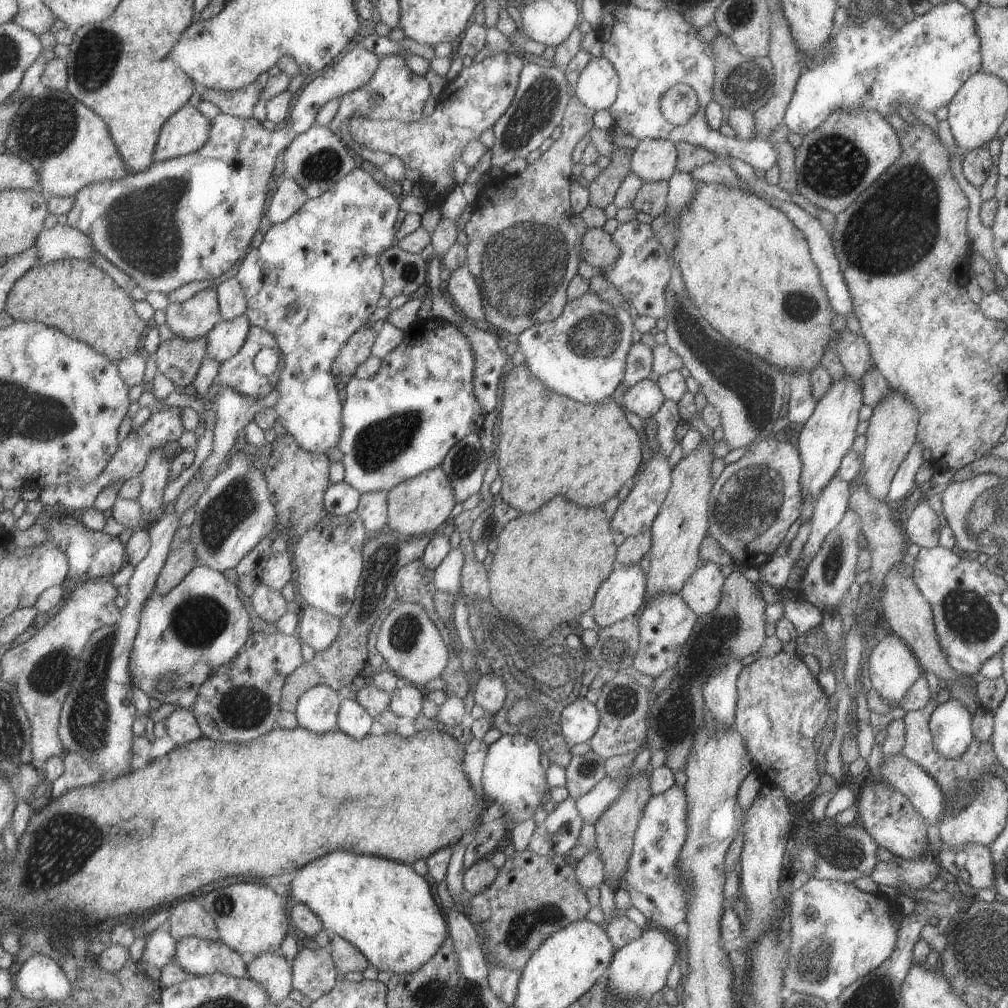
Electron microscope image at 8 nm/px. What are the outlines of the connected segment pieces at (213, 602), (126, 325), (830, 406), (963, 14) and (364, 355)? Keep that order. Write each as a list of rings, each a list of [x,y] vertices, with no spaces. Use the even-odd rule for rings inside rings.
[[[198,564],[184,582],[177,586],[170,594],[162,596],[156,590],[144,610],[142,610],[141,629],[132,650],[132,676],[135,686],[145,691],[150,697],[157,698],[161,703],[171,702],[174,705],[194,705],[200,696],[200,691],[205,682],[221,666],[233,662],[240,651],[247,645],[256,626],[250,618],[250,612],[246,608],[246,599],[240,596],[241,586],[236,586],[224,572]],[[176,674],[176,686],[170,694],[162,692],[158,688],[160,678],[174,676]]]
[[[68,259],[44,266],[35,266],[14,286],[7,310],[17,321],[36,321],[49,324],[63,330],[72,338],[83,340],[96,347],[100,354],[105,354],[119,364],[126,358],[134,356],[140,348],[140,340],[146,338],[152,321],[142,319],[136,312],[136,301],[108,271],[102,270],[93,262],[84,259]]]
[[[846,374],[842,380],[833,380],[830,390],[817,401],[812,416],[799,428],[795,441],[802,458],[800,488],[804,500],[816,500],[838,472],[844,454],[853,448],[859,423],[858,412],[864,404],[862,386]]]
[[[946,1],[944,4],[940,4],[939,6],[933,6],[929,12],[926,12],[926,14],[915,16],[914,20],[906,21],[906,24],[904,24],[902,28],[894,28],[891,21],[888,20],[885,15],[880,13],[872,14],[868,20],[861,20],[859,17],[856,19],[856,22],[846,21],[844,26],[834,33],[834,38],[832,38],[832,50],[834,50],[834,52],[832,52],[832,54],[830,54],[830,56],[828,56],[820,66],[816,66],[814,70],[807,70],[805,73],[801,73],[800,78],[796,83],[792,100],[788,103],[787,111],[785,112],[783,120],[783,124],[786,125],[786,128],[788,128],[790,133],[804,136],[805,134],[812,132],[812,130],[818,128],[818,126],[820,126],[820,124],[822,124],[822,122],[824,122],[824,120],[826,120],[834,110],[848,110],[848,112],[854,112],[854,110],[864,108],[864,110],[874,110],[874,112],[882,114],[886,119],[888,119],[890,114],[894,114],[894,112],[898,111],[898,106],[905,107],[907,113],[910,112],[909,109],[912,107],[920,108],[920,110],[925,110],[926,112],[935,113],[941,106],[949,105],[956,92],[958,92],[960,86],[962,86],[962,84],[964,84],[972,74],[976,74],[976,72],[982,68],[980,38],[978,38],[978,32],[976,32],[974,15],[970,9],[959,1]]]
[[[364,327],[356,332],[340,352],[334,364],[334,374],[338,378],[341,376],[355,377],[360,366],[373,355],[378,340],[379,333],[372,327]]]

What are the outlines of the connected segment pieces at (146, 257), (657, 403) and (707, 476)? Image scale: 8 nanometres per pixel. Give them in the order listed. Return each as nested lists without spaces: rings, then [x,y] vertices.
[[[353,45],[336,63],[304,88],[284,129],[270,132],[254,118],[240,118],[220,113],[212,120],[210,142],[202,150],[152,164],[148,170],[133,174],[124,180],[108,180],[90,184],[76,194],[76,206],[68,215],[68,224],[88,234],[100,253],[104,253],[118,268],[127,272],[146,292],[172,294],[191,282],[220,278],[230,272],[240,258],[251,251],[252,242],[262,228],[268,210],[268,192],[274,179],[280,154],[304,132],[314,128],[322,108],[333,98],[344,98],[356,92],[376,76],[381,56],[362,45]]]
[[[650,379],[638,382],[632,388],[625,390],[620,397],[624,402],[624,408],[629,410],[638,422],[654,416],[666,400],[658,383]]]
[[[704,438],[694,452],[684,455],[673,468],[670,490],[649,530],[652,536],[652,550],[651,567],[647,575],[648,598],[656,598],[658,594],[668,590],[681,592],[684,583],[698,568],[699,546],[709,532],[708,500],[715,481],[711,471],[715,458]]]

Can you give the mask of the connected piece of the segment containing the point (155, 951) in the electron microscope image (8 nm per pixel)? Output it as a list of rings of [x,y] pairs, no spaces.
[[[156,930],[148,937],[148,946],[143,961],[161,969],[172,964],[176,961],[178,943],[172,930],[168,932]]]

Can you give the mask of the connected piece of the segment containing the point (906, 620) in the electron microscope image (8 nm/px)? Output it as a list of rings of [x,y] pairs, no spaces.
[[[903,562],[896,564],[890,568],[885,576],[881,604],[883,605],[883,613],[886,616],[887,623],[900,638],[903,638],[908,643],[923,670],[928,670],[928,672],[938,676],[950,690],[951,698],[960,700],[974,714],[976,709],[981,706],[978,695],[976,695],[977,682],[974,682],[972,678],[965,674],[958,674],[946,660],[935,629],[932,606],[916,586],[913,576],[903,576],[901,574],[905,567]]]

